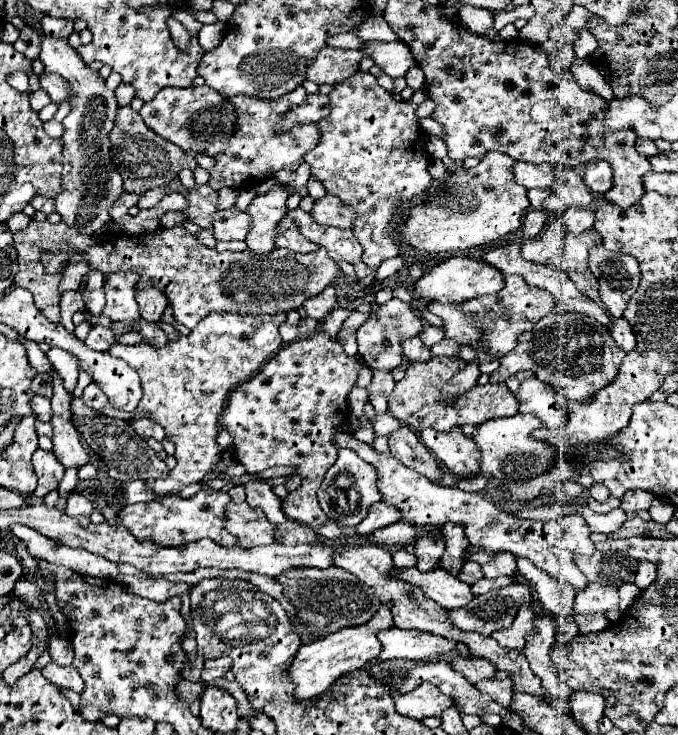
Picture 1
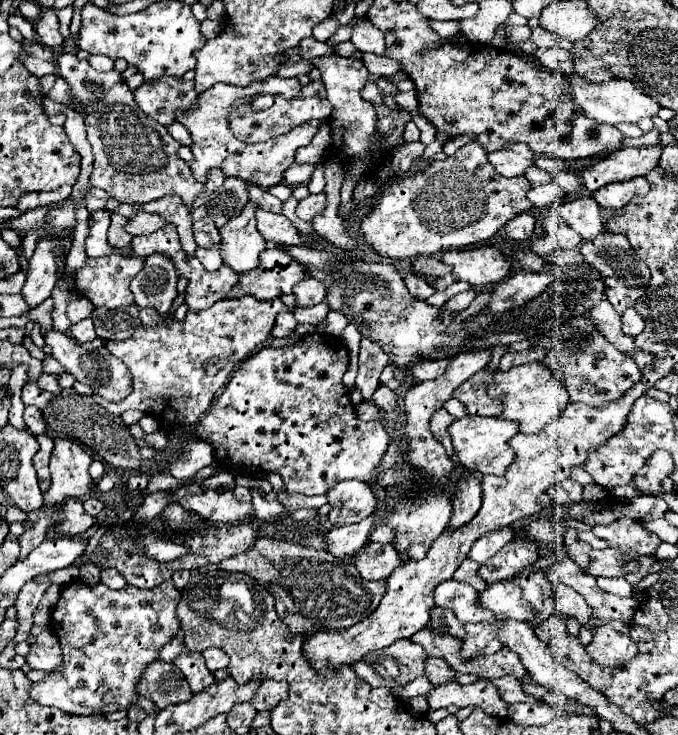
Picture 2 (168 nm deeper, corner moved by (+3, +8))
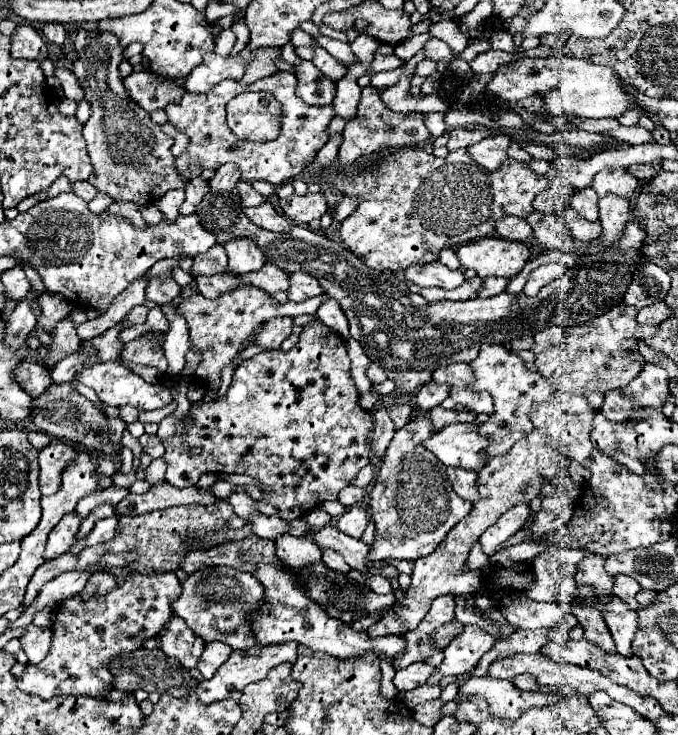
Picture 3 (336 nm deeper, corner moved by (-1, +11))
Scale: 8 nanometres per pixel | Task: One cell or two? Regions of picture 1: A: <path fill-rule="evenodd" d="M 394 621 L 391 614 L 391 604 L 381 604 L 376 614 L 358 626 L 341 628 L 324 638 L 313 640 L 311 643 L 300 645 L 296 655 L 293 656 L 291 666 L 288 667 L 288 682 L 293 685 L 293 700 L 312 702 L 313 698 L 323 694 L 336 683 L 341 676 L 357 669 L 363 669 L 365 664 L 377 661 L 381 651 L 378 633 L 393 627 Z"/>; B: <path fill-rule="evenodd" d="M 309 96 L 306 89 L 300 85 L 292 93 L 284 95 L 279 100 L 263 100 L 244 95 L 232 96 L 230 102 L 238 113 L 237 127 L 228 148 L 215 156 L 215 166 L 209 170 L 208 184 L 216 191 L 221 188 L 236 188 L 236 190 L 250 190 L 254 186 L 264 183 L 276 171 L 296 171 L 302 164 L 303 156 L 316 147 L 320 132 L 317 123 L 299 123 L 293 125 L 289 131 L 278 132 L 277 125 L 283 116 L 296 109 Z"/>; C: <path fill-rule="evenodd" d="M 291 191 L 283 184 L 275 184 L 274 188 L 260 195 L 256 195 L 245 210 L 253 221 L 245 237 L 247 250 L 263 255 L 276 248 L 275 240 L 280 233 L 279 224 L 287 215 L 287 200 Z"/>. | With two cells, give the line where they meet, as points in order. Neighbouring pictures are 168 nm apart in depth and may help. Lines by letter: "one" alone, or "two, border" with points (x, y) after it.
A: one
B: one
C: one

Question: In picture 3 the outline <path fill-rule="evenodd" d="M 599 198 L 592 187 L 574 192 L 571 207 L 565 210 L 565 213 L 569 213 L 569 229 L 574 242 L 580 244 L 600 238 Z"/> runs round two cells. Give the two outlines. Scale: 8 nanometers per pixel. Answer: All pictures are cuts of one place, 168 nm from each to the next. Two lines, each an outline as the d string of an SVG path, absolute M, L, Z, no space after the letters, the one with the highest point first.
M592 187L576 190L571 198L571 209L578 213L578 216L584 217L587 221L595 223L599 220L598 199L595 190Z
M571 208L566 209L565 213L569 213L569 229L571 229L574 242L580 244L600 238L602 228L599 220L591 223L584 217L578 216L578 213L573 212Z

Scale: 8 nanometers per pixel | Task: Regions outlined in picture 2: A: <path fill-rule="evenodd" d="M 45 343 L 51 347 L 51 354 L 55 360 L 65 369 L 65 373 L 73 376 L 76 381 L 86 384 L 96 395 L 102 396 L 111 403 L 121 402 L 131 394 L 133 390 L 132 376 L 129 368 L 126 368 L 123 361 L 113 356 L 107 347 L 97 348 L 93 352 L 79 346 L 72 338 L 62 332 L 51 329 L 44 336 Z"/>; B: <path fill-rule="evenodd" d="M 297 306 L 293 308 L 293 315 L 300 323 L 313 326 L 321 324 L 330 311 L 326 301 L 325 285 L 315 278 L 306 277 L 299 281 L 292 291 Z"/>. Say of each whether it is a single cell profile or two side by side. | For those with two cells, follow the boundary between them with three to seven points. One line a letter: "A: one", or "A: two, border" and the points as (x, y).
A: one
B: two, border (325, 301), (314, 305), (297, 306)

